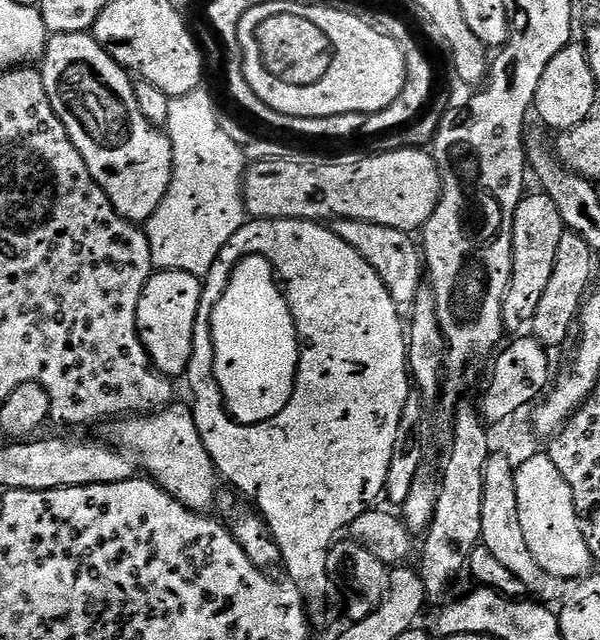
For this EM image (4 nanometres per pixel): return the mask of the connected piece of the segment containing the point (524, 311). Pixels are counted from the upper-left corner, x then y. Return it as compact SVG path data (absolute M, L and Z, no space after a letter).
M534 192L523 196L513 215L511 286L507 288L503 300L503 328L507 331L519 329L522 325L524 328L533 319L537 306L541 303L541 295L545 295L545 287L553 276L553 263L557 263L557 246L565 232L557 203L553 203L547 193Z

